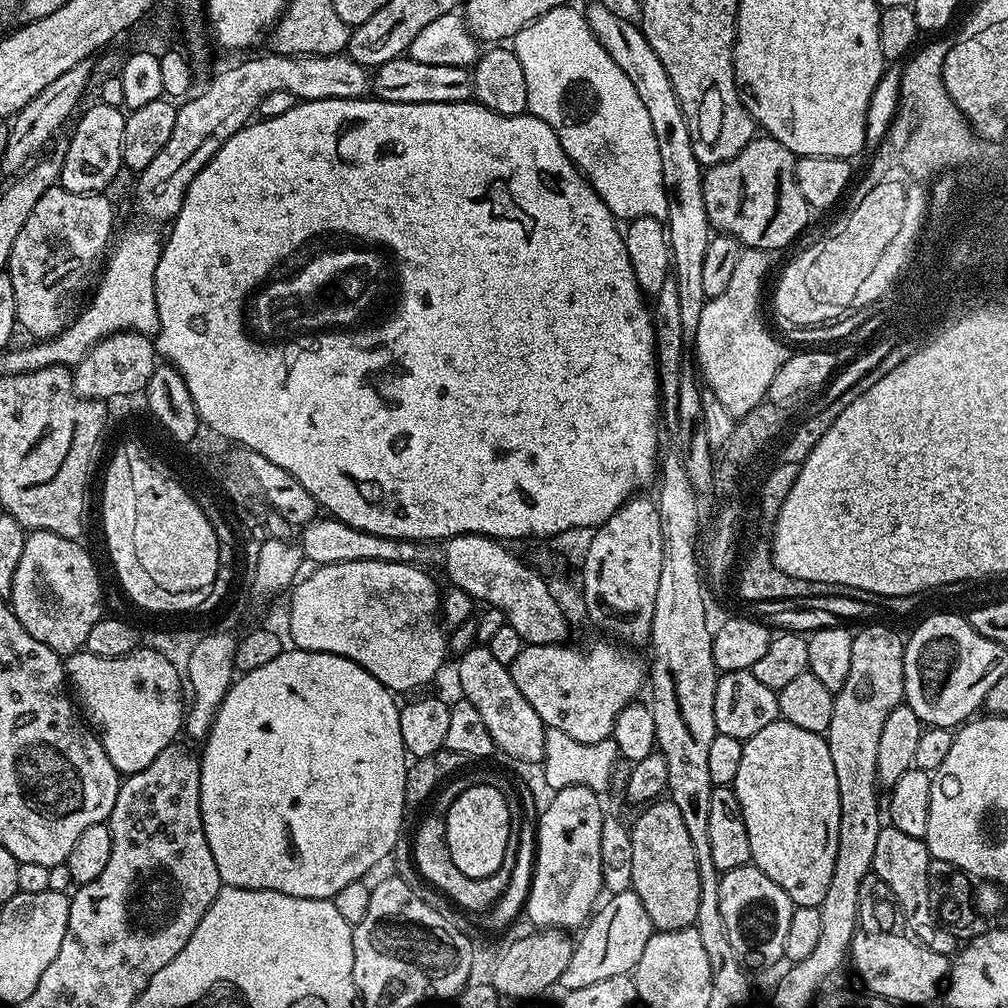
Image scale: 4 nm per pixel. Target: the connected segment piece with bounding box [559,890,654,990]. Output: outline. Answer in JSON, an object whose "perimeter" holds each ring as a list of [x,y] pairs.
{"perimeter":[[[629,890],[609,895],[595,909],[594,915],[579,933],[580,941],[575,941],[572,957],[566,966],[566,974],[562,974],[559,987],[564,990],[582,990],[582,986],[591,986],[605,978],[631,973],[638,958],[642,958],[642,950],[646,950],[646,942],[650,942],[653,934],[650,915],[638,894]]]}

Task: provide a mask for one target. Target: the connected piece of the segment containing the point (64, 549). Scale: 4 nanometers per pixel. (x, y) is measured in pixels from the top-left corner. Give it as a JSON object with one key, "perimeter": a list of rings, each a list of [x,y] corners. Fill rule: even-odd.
{"perimeter":[[[28,532],[25,538],[25,545],[22,549],[22,556],[18,561],[17,569],[14,570],[14,576],[18,576],[18,586],[12,586],[12,588],[18,588],[20,592],[12,592],[11,594],[10,606],[18,606],[18,608],[11,608],[12,612],[15,616],[22,616],[22,618],[24,618],[22,622],[28,622],[26,630],[30,634],[34,634],[34,638],[38,638],[38,642],[42,642],[46,646],[50,646],[50,650],[54,650],[55,652],[61,654],[71,654],[73,652],[81,651],[81,649],[84,648],[86,638],[90,638],[90,630],[94,630],[94,626],[102,618],[102,612],[100,612],[100,576],[96,573],[96,564],[92,561],[91,554],[88,553],[82,545],[83,543],[81,543],[80,540],[62,538],[58,534],[50,534],[49,532]],[[82,614],[84,614],[84,616],[88,616],[88,624],[86,624],[86,628],[80,628],[80,620],[82,620],[80,616],[82,616]],[[50,616],[54,616],[54,632],[58,634],[58,638],[46,638],[46,628],[48,628],[46,620],[48,620]]]}

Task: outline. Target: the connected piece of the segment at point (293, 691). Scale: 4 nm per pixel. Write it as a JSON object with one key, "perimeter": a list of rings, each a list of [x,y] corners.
{"perimeter":[[[299,650],[283,651],[280,656],[274,658],[272,662],[267,662],[266,666],[256,669],[253,672],[243,673],[228,689],[226,698],[221,702],[216,717],[212,723],[212,728],[208,732],[207,740],[203,741],[204,752],[199,753],[200,757],[200,809],[202,810],[202,826],[206,834],[206,842],[210,846],[210,854],[214,854],[214,866],[218,866],[221,885],[229,888],[245,888],[246,890],[270,890],[278,894],[290,894],[294,898],[310,898],[311,900],[331,900],[342,890],[342,886],[350,886],[350,882],[364,880],[367,872],[375,864],[380,864],[396,848],[396,843],[400,840],[400,827],[404,824],[404,791],[406,790],[406,774],[410,757],[408,751],[404,749],[402,742],[402,726],[400,725],[401,705],[396,704],[397,697],[389,692],[378,678],[374,678],[369,672],[364,672],[354,662],[342,658],[338,654],[326,654],[325,652],[301,652]]]}

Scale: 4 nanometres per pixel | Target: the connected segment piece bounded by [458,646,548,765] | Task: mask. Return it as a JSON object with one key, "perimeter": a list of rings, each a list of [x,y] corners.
{"perimeter":[[[474,646],[458,659],[458,674],[462,677],[464,699],[482,714],[482,722],[486,722],[486,730],[490,730],[493,745],[512,760],[539,765],[544,758],[548,729],[542,718],[538,718],[534,706],[522,698],[522,690],[514,686],[511,667],[497,662],[487,646]]]}

